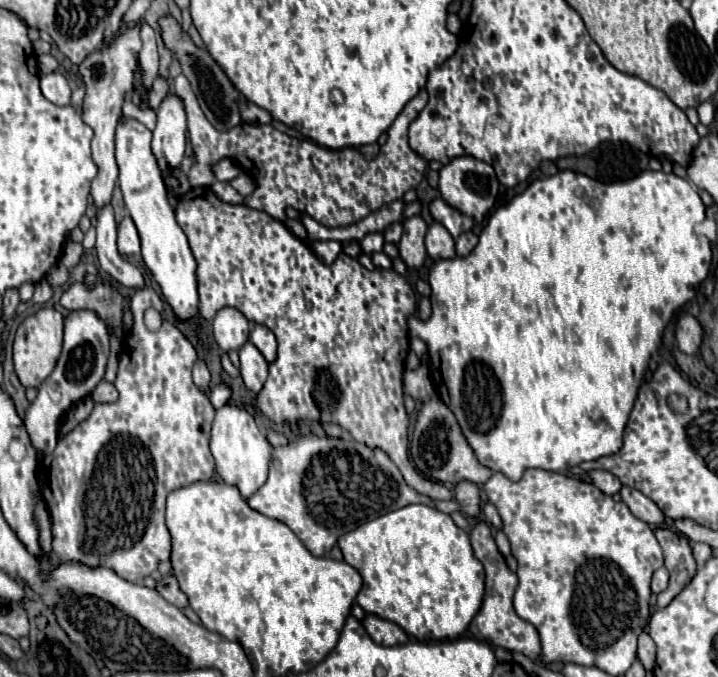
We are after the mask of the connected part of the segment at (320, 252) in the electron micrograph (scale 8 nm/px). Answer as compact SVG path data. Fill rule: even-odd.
M327 240L327 242L313 242L313 252L317 252L317 258L325 264L331 264L337 254L341 252L341 242L335 242L335 240Z

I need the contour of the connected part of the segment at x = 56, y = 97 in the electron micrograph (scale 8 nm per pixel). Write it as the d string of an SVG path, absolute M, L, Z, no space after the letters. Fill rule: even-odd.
M59 72L41 76L41 92L49 102L53 102L57 106L71 104L71 88L69 88L65 76Z

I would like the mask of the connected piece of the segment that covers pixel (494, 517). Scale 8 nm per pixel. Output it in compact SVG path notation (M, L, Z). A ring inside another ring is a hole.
M485 502L485 504L483 504L483 516L485 516L485 520L487 520L491 526L495 526L497 530L503 526L501 516L499 516L499 512L497 512L497 508L495 508L493 504L489 504L489 502Z

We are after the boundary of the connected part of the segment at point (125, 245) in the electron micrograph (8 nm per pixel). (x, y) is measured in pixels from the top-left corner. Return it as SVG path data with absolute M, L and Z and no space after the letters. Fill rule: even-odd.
M125 216L123 222L117 226L119 230L119 238L117 238L117 246L119 246L119 252L121 256L135 256L141 252L141 246L139 246L139 234L137 234L137 228L131 220L131 216Z

